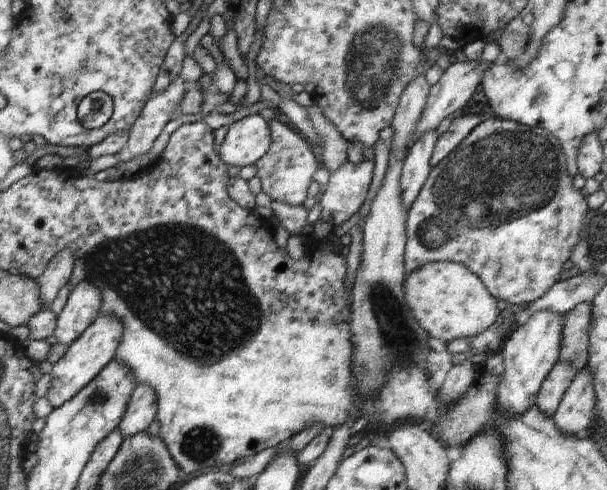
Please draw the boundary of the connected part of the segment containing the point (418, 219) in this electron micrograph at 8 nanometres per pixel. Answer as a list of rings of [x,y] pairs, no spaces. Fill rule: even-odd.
[[[499,117],[486,119],[476,126],[441,162],[432,167],[425,184],[407,211],[407,240],[404,248],[404,263],[408,271],[414,271],[428,262],[447,261],[464,264],[475,276],[481,279],[493,298],[506,304],[531,304],[541,298],[557,281],[561,281],[563,264],[570,259],[571,251],[579,242],[583,219],[589,210],[586,196],[573,187],[566,169],[566,156],[559,139],[541,127],[528,127]]]

